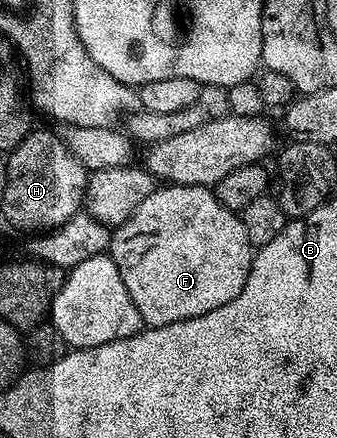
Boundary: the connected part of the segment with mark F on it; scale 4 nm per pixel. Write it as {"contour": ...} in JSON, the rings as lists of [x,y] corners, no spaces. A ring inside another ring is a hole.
{"contour":[[[163,184],[125,224],[114,227],[109,238],[109,253],[113,264],[117,264],[117,272],[121,272],[121,280],[125,280],[137,312],[141,312],[144,327],[154,328],[205,316],[205,312],[221,308],[221,304],[229,304],[229,300],[245,288],[245,280],[249,280],[253,247],[246,238],[242,217],[221,205],[208,187]]]}

